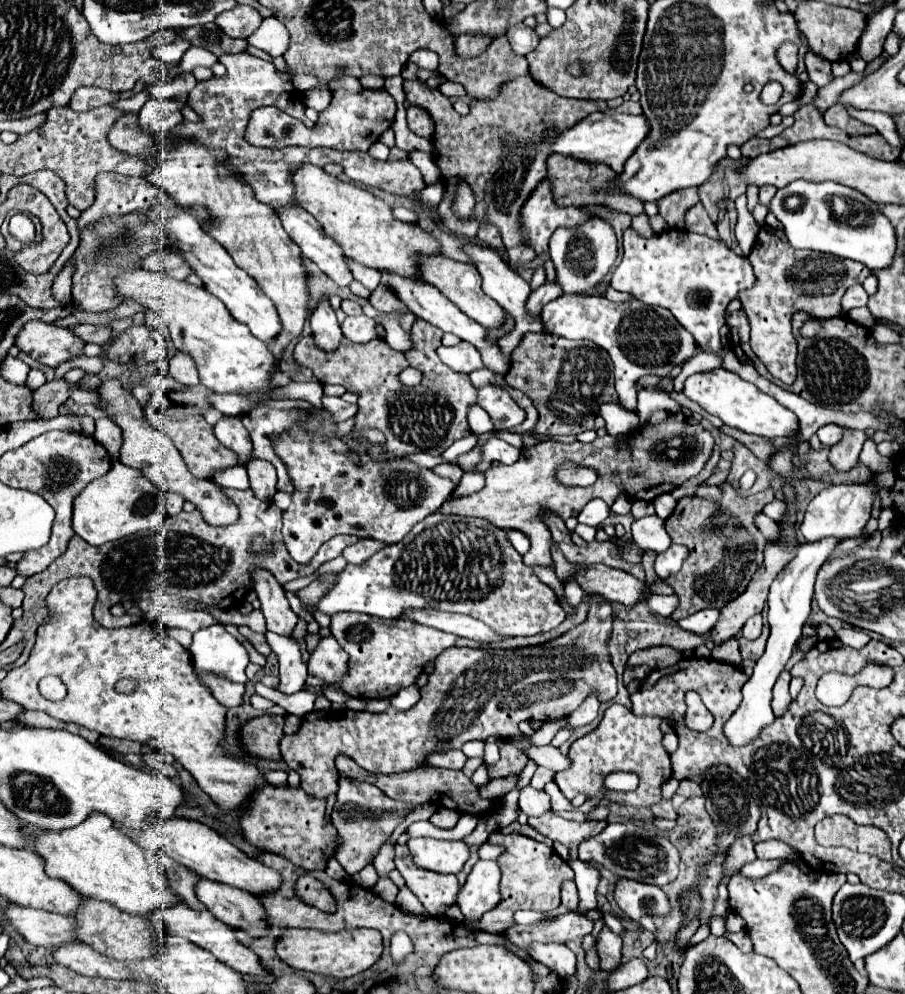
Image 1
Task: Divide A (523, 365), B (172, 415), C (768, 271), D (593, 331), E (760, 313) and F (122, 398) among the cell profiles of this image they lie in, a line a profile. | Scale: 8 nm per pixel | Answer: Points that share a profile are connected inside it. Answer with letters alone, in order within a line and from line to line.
A
B
C E
D
F

